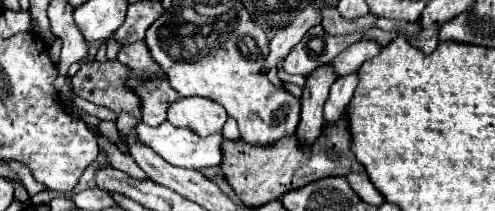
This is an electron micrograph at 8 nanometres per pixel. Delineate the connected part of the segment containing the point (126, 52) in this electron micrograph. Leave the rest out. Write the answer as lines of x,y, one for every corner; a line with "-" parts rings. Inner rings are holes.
143,41
123,45
117,59
131,69
131,89
141,97
143,123
155,127
167,119
167,107
179,97
169,85
159,65
151,59
149,49

